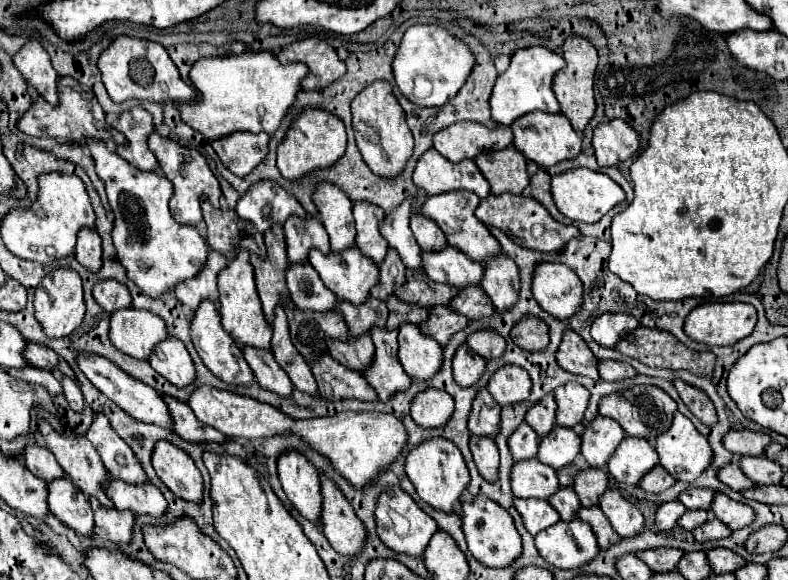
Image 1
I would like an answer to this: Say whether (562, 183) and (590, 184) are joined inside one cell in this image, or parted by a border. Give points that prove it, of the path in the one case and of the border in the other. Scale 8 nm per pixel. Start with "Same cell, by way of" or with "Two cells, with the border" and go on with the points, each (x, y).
Same cell, by way of (576, 182)

